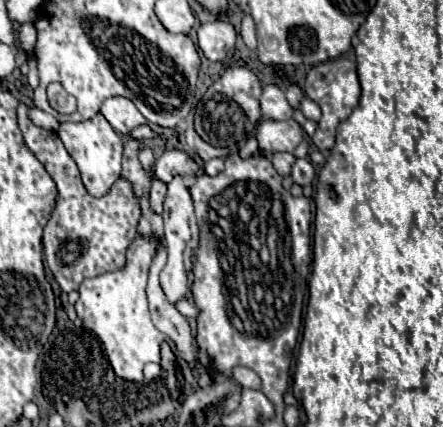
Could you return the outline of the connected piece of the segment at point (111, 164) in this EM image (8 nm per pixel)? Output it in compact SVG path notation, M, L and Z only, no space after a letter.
M99 113L91 121L61 123L57 135L63 141L67 153L77 163L79 173L81 173L81 181L83 181L87 193L91 197L103 197L103 195L107 195L109 189L115 185L115 181L121 175L121 153L123 153L123 141L111 129L111 125L107 123L107 119Z

